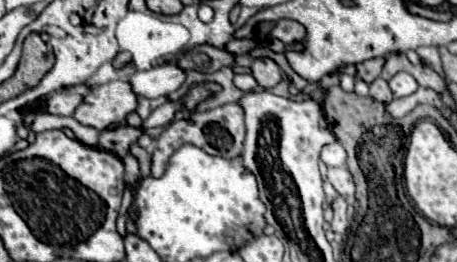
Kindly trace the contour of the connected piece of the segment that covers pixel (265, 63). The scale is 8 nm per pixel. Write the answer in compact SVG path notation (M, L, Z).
M253 59L251 73L257 79L257 83L265 89L271 89L281 81L281 69L273 59Z

